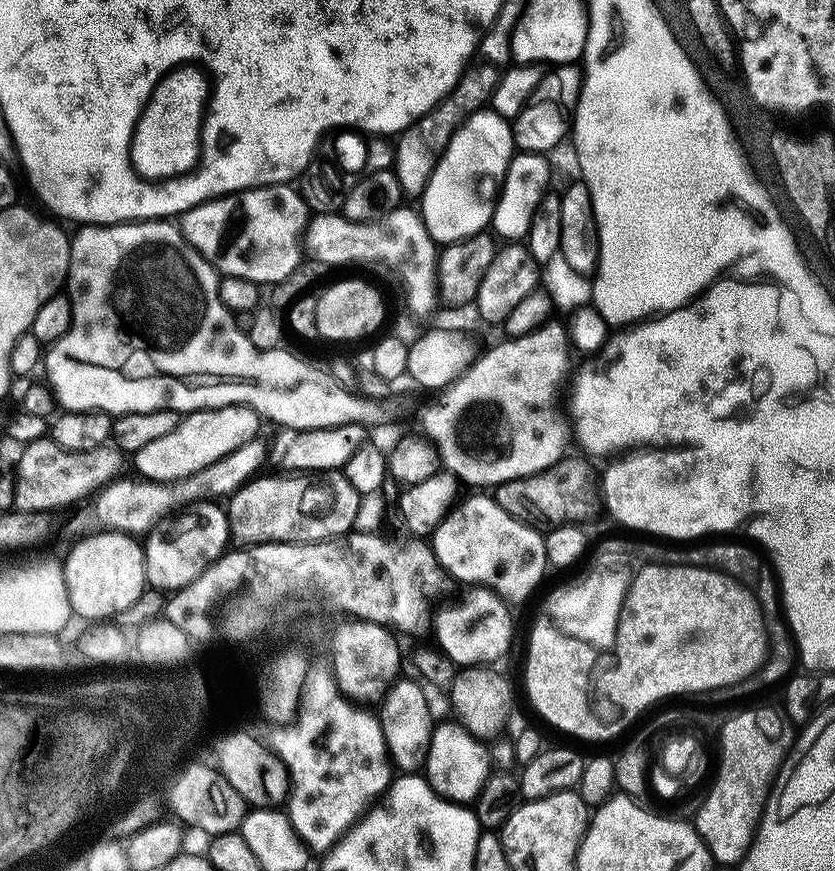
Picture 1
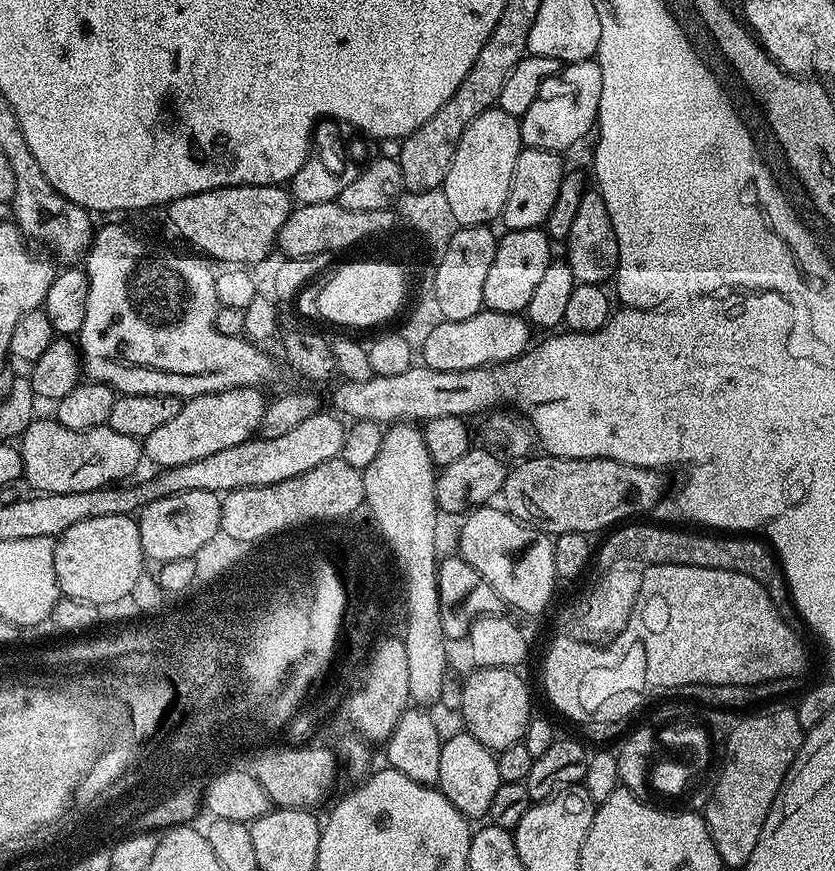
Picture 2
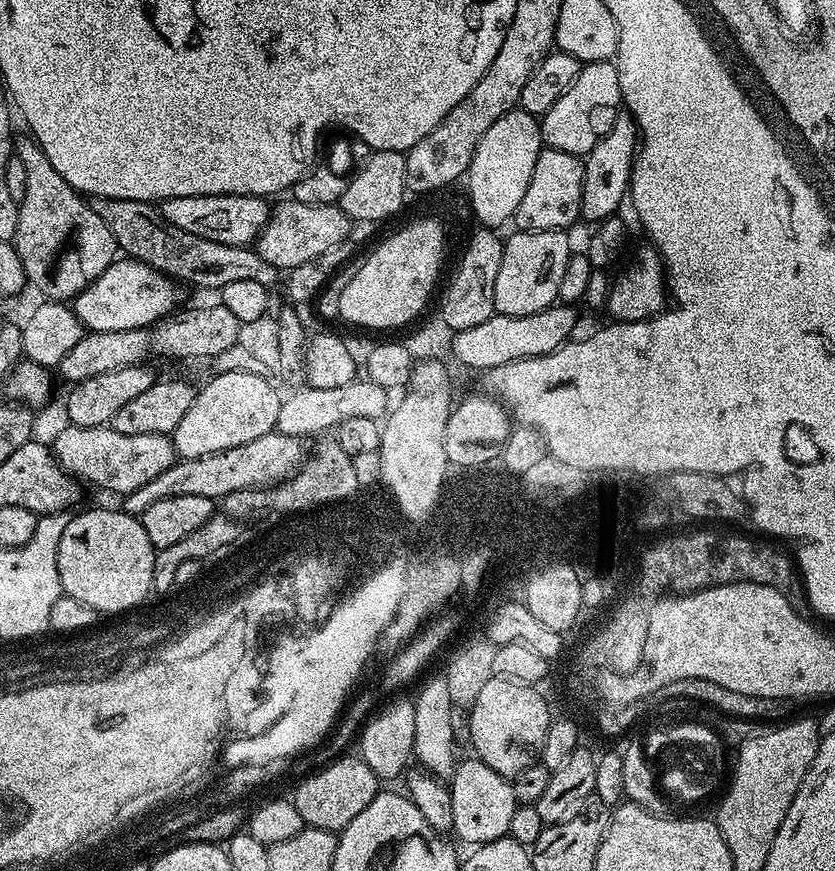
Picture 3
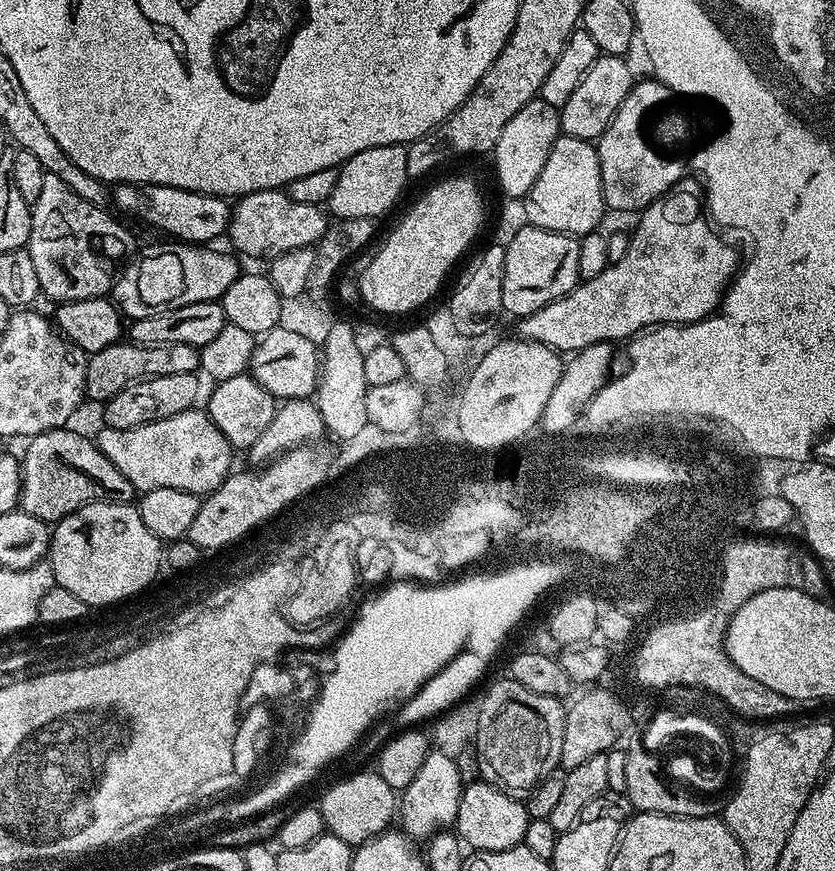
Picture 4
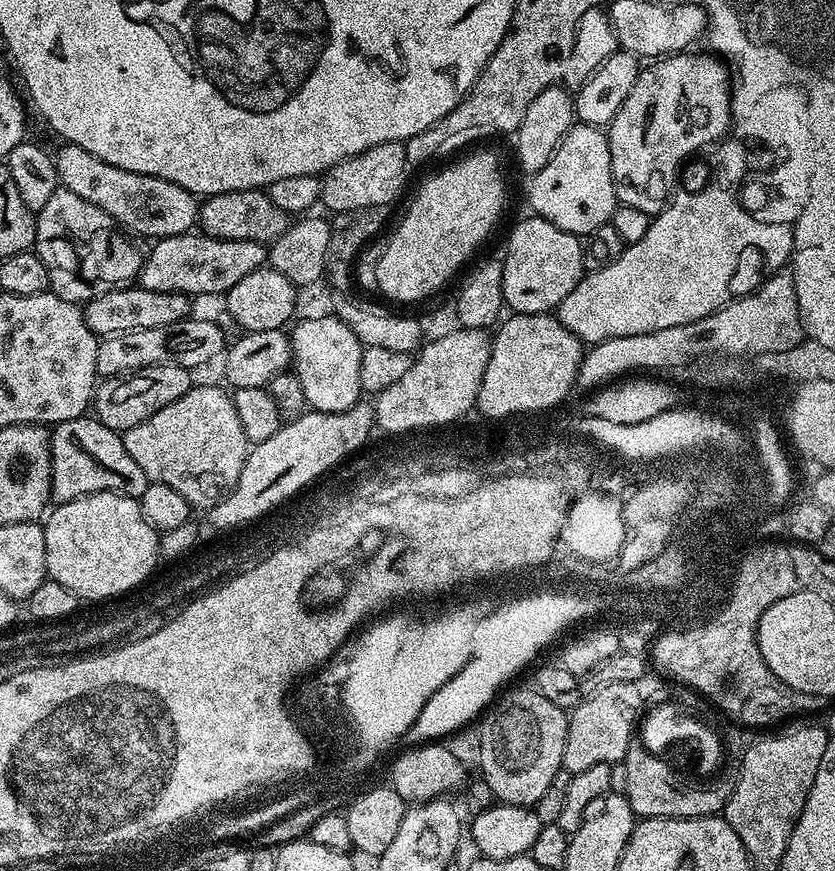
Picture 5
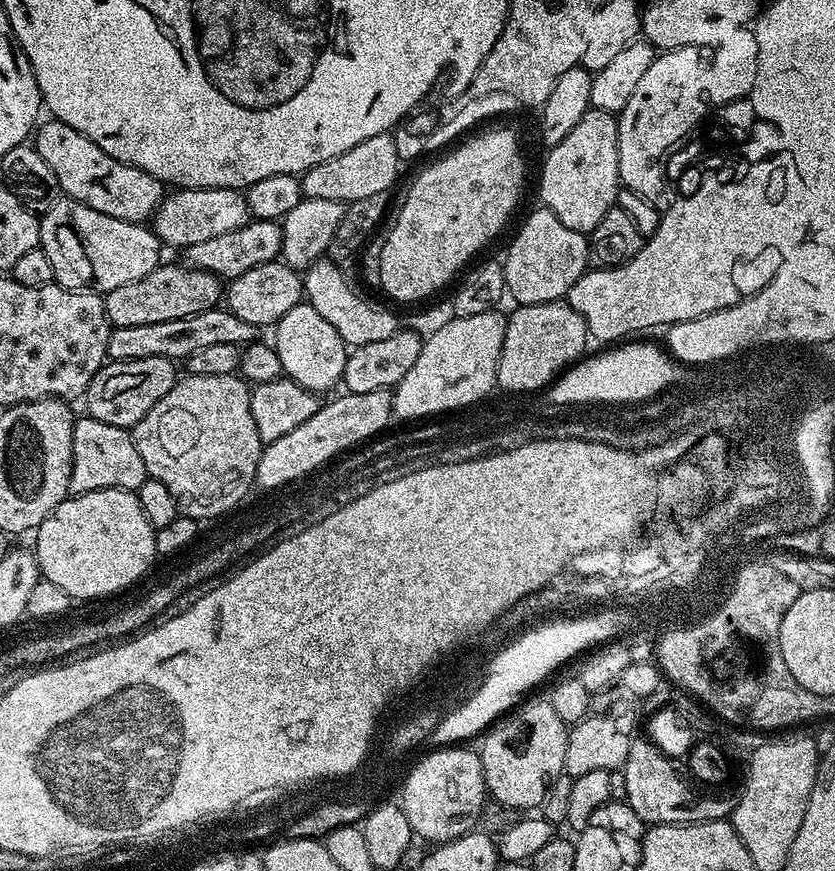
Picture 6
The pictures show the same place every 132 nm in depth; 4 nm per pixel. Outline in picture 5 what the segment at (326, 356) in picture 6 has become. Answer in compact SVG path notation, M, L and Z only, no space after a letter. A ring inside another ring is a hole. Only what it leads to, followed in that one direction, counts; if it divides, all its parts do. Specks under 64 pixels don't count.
M335 315L297 319L291 328L292 364L305 392L307 407L318 412L350 410L362 396L358 370L362 366L364 348L355 331Z

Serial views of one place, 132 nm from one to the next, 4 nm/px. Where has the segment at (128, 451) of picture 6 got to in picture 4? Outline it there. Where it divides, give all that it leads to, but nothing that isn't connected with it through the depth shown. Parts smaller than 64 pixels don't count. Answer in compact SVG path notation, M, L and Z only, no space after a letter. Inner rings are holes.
M63 427L32 436L27 444L28 449L25 450L24 456L22 455L20 460L18 504L23 511L34 514L34 518L45 522L55 522L66 518L71 512L76 512L82 506L94 504L98 500L130 504L137 499L138 493L135 486L128 481L126 474L122 474L122 470L118 470L118 466L114 466L114 462L110 462L110 458L106 458L106 454L102 454L95 439L72 433Z

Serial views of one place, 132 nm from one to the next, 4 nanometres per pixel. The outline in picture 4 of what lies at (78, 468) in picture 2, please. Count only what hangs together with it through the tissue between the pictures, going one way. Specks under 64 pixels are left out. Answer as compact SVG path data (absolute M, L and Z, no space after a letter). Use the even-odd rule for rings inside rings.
M199 407L133 428L105 427L95 437L95 442L140 494L170 486L204 498L219 490L234 468L234 449L224 431Z

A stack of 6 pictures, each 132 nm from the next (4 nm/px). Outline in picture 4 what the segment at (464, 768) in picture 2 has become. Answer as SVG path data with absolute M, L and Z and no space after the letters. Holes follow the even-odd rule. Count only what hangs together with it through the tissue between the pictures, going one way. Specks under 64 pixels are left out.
M469 783L461 794L454 823L455 831L461 841L469 849L478 852L501 852L507 848L517 847L524 839L530 817L527 807L516 800L519 799L515 795L505 792L503 788L496 788L493 784Z

